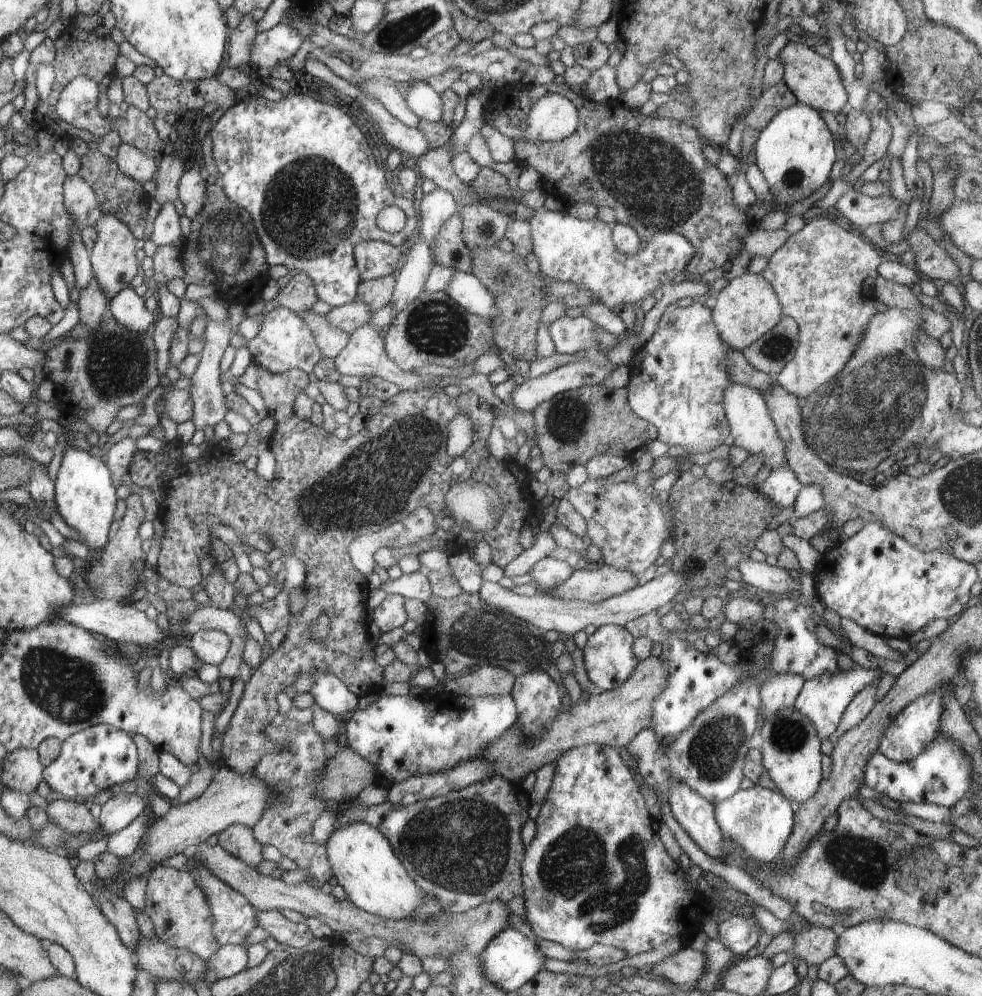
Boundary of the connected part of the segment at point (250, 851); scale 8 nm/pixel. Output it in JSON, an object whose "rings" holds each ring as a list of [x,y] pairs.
{"rings":[[[233,824],[218,833],[218,845],[228,854],[240,858],[248,866],[256,868],[262,859],[262,844],[253,829],[246,825]]]}

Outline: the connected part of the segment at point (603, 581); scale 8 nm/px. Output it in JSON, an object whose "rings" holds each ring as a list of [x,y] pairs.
{"rings":[[[603,565],[598,570],[575,569],[565,583],[551,588],[546,594],[594,604],[633,589],[637,582],[635,574]]]}

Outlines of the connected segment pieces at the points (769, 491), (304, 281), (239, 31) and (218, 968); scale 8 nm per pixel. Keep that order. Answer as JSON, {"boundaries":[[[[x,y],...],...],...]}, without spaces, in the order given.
{"boundaries":[[[[785,461],[784,465],[770,473],[765,482],[759,486],[758,491],[782,510],[794,504],[803,486]]],[[[294,272],[288,284],[279,288],[276,297],[264,304],[264,309],[271,311],[284,307],[300,314],[310,309],[318,299],[312,279],[304,273]]],[[[245,14],[240,24],[231,30],[227,56],[228,67],[242,69],[250,64],[253,40],[258,33],[257,22],[252,20],[250,14]]],[[[240,944],[218,947],[206,964],[215,972],[218,979],[227,979],[246,969],[247,962],[246,947]]]]}

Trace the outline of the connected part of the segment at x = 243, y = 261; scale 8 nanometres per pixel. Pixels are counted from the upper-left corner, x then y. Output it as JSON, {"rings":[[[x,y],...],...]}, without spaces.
{"rings":[[[210,180],[204,204],[191,220],[191,232],[187,238],[180,236],[172,239],[181,251],[185,270],[182,279],[187,285],[216,284],[224,301],[246,306],[262,296],[262,288],[274,280],[274,265],[269,264],[265,245],[257,235],[250,212],[226,196],[220,180]]]}

